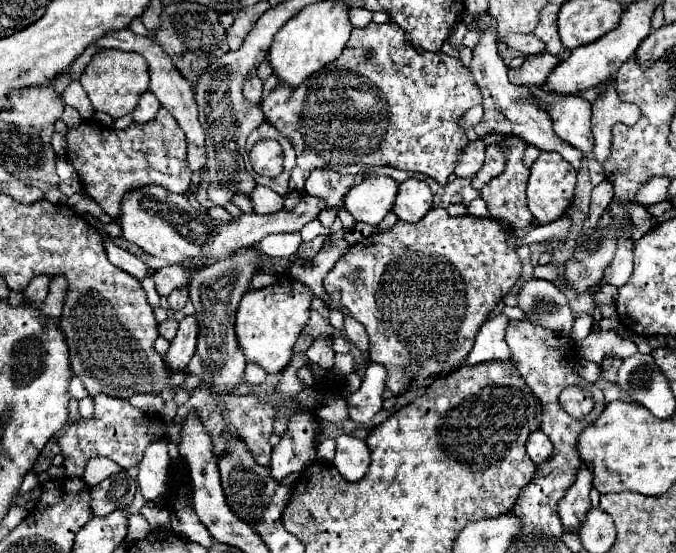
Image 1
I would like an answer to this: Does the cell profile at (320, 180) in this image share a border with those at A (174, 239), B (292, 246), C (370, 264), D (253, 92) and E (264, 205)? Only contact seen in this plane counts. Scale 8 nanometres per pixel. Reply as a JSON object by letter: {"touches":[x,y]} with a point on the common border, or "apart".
{"A":{"touches":[319,197]},"B":"apart","C":"apart","D":"apart","E":"apart"}

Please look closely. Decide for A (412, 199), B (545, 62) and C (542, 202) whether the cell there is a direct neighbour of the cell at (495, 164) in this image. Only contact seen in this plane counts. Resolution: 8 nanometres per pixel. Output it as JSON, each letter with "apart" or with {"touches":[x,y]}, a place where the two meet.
{"A":"apart","B":"apart","C":"apart"}

